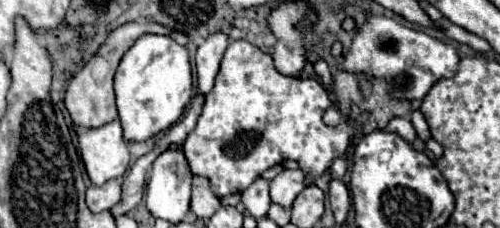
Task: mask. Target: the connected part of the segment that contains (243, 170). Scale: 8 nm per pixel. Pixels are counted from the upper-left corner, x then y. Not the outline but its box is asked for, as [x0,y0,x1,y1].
[183,40,351,198]

